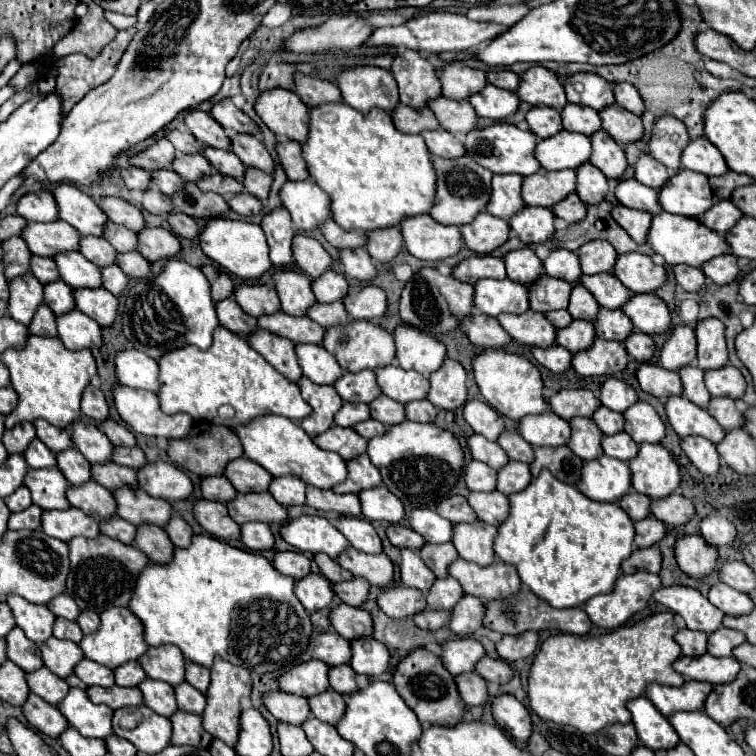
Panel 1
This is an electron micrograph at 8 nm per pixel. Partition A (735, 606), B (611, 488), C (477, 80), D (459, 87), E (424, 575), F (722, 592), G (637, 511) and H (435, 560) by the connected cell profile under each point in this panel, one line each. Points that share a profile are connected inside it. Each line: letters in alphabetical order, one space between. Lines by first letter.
A F
B
C D
E
G
H

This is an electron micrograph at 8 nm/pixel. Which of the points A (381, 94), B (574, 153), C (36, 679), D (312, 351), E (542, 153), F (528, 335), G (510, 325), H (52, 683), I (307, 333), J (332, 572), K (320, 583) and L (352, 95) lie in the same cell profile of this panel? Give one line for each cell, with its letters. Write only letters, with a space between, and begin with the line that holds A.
A L
B E
C H
D
F G
I
J
K

